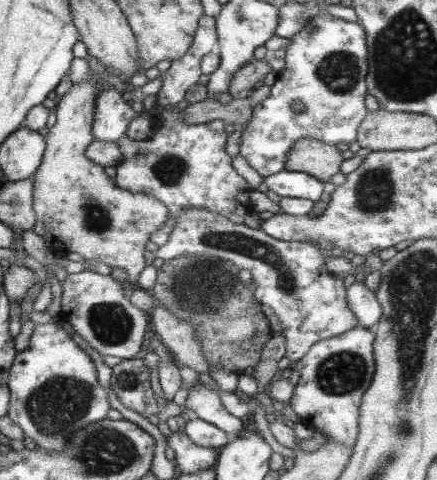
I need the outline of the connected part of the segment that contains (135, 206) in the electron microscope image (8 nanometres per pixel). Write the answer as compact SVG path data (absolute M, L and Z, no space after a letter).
M102 78L81 80L73 84L56 101L55 122L44 138L41 163L33 175L31 205L35 212L32 230L43 238L45 248L55 255L79 254L83 260L104 263L127 272L125 284L135 288L137 277L146 267L145 245L149 235L157 231L167 208L150 193L119 189L103 172L103 166L85 157L85 148L92 135L93 101L99 85L108 85Z

